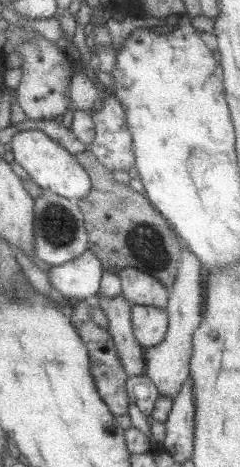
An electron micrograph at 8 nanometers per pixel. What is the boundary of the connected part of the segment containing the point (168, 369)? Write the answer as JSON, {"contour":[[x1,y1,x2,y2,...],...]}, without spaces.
{"contour":[[180,247,181,260,177,269,174,283,168,288,167,306,167,330,164,339,159,344,143,350,145,370,143,375,148,377,162,397,174,398,182,388,182,384,189,377,189,359,192,351,192,332,200,321,203,310,202,281,200,281,201,261,186,247]]}

